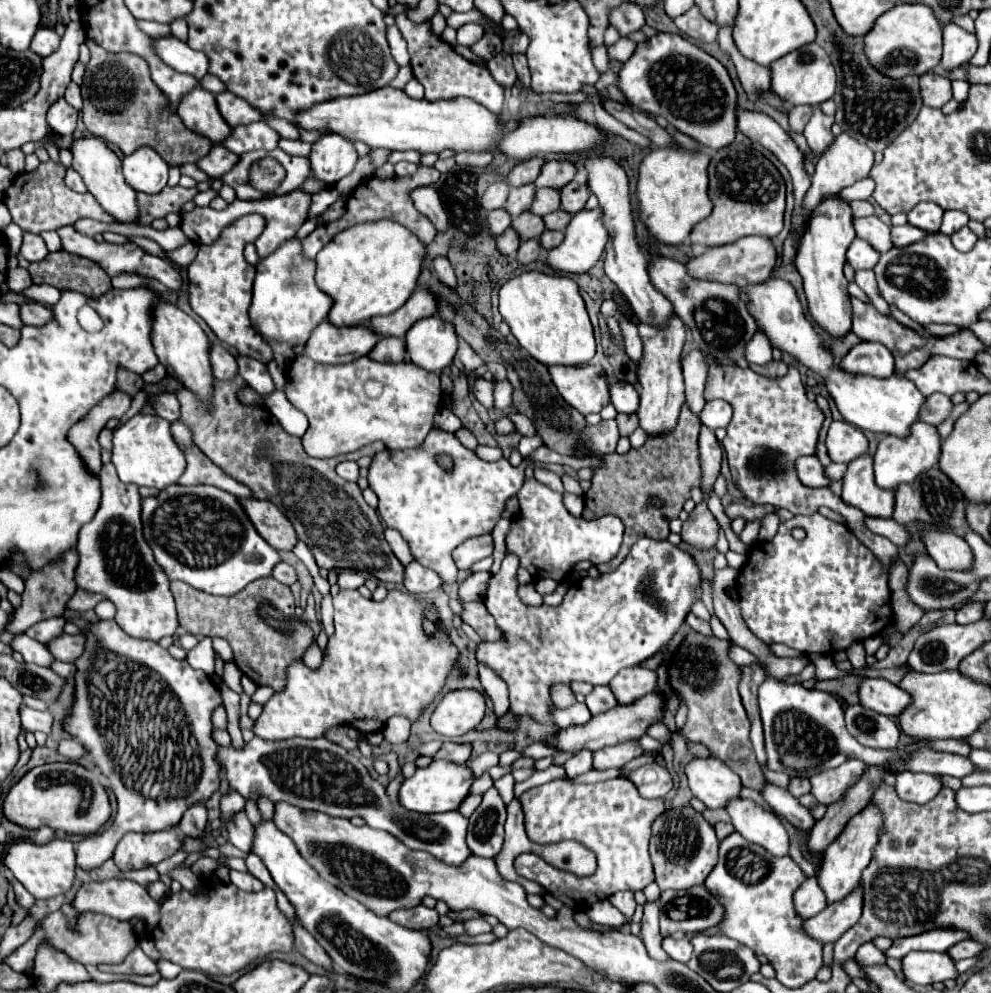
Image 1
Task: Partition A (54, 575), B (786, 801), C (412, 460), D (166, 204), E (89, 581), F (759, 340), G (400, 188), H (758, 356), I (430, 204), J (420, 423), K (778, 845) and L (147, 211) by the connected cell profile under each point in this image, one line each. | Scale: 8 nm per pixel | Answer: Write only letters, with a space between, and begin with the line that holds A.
A
B
C
D L
E
F H
G
I
J
K

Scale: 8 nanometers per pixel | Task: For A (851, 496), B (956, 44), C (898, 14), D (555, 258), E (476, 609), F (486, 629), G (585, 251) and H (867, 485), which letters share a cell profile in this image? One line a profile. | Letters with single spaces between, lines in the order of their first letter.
A H
B
C
D G
E F

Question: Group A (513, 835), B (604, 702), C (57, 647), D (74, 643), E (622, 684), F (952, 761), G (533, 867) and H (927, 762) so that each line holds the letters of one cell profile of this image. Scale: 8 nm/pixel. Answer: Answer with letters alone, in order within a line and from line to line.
A
B
C D
E
F H
G

